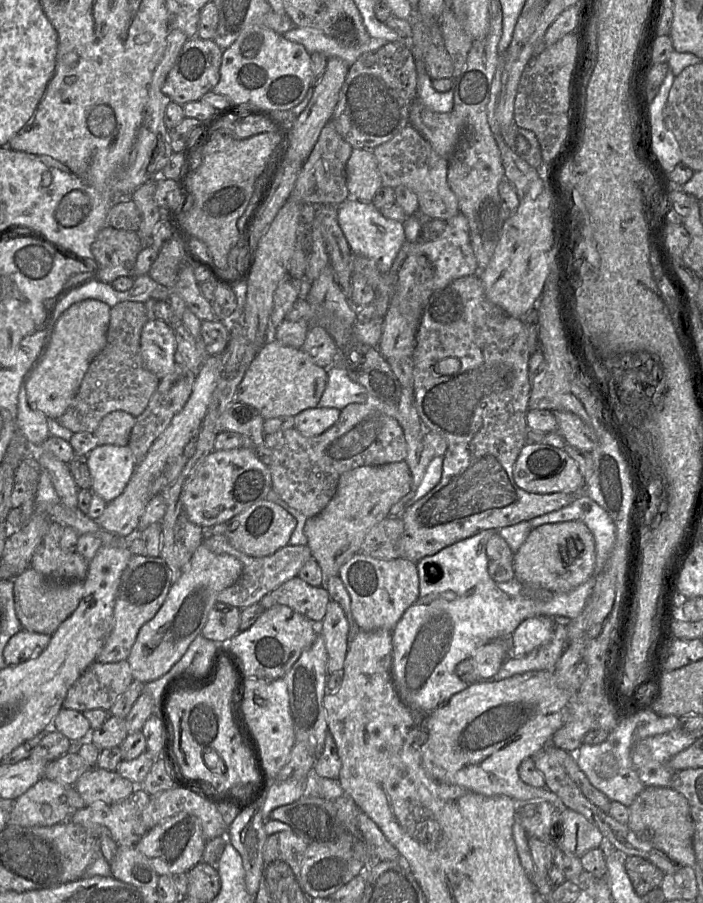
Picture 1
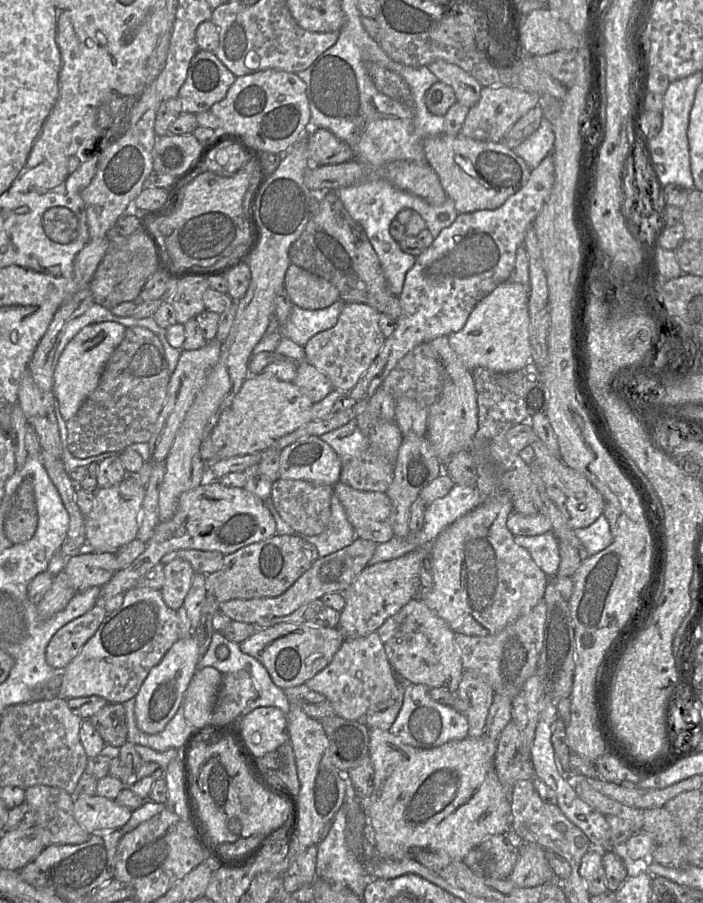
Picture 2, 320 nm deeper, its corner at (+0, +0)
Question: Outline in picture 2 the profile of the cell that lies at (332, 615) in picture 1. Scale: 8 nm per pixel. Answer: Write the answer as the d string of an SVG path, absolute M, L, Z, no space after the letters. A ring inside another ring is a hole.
M377 631L354 639L344 639L332 661L306 681L313 691L324 695L335 714L352 721L362 721L369 709L383 710L398 697L399 678L392 668Z

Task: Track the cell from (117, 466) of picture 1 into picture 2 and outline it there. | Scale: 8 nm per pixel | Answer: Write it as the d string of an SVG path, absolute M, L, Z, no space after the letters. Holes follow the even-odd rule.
M128 474L120 483L112 487L97 487L94 494L95 505L85 521L86 541L94 549L94 553L115 554L120 547L137 538L146 487Z

